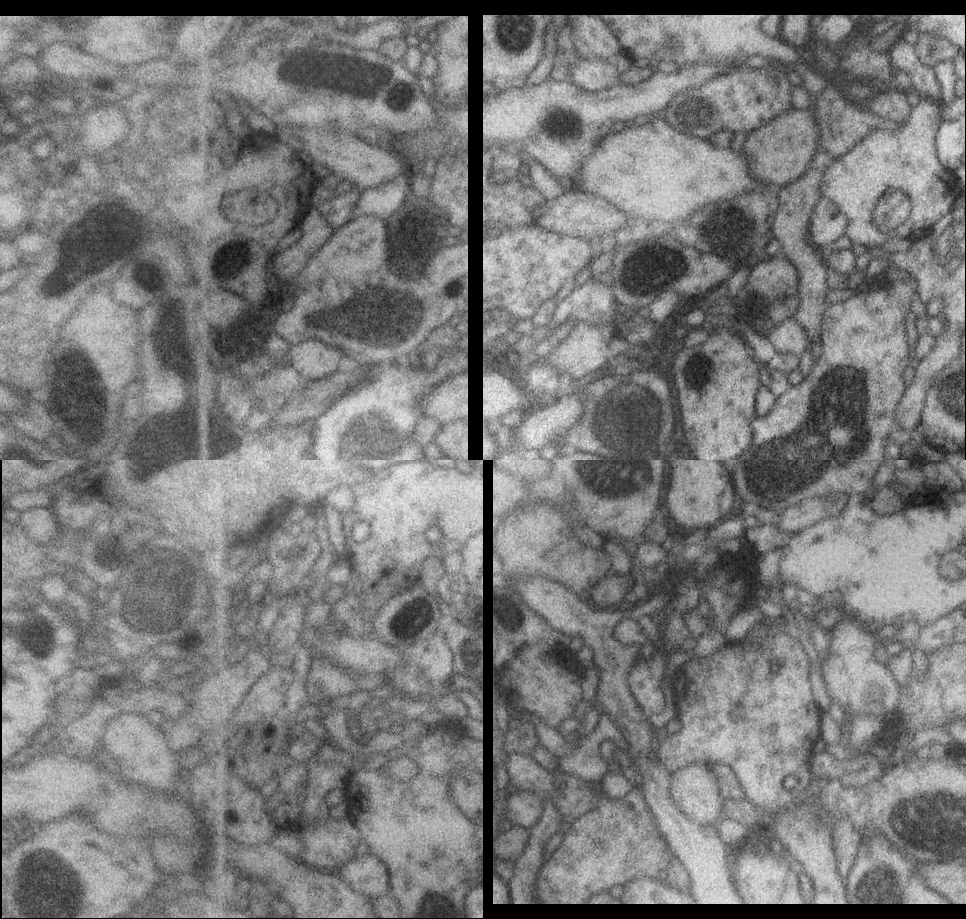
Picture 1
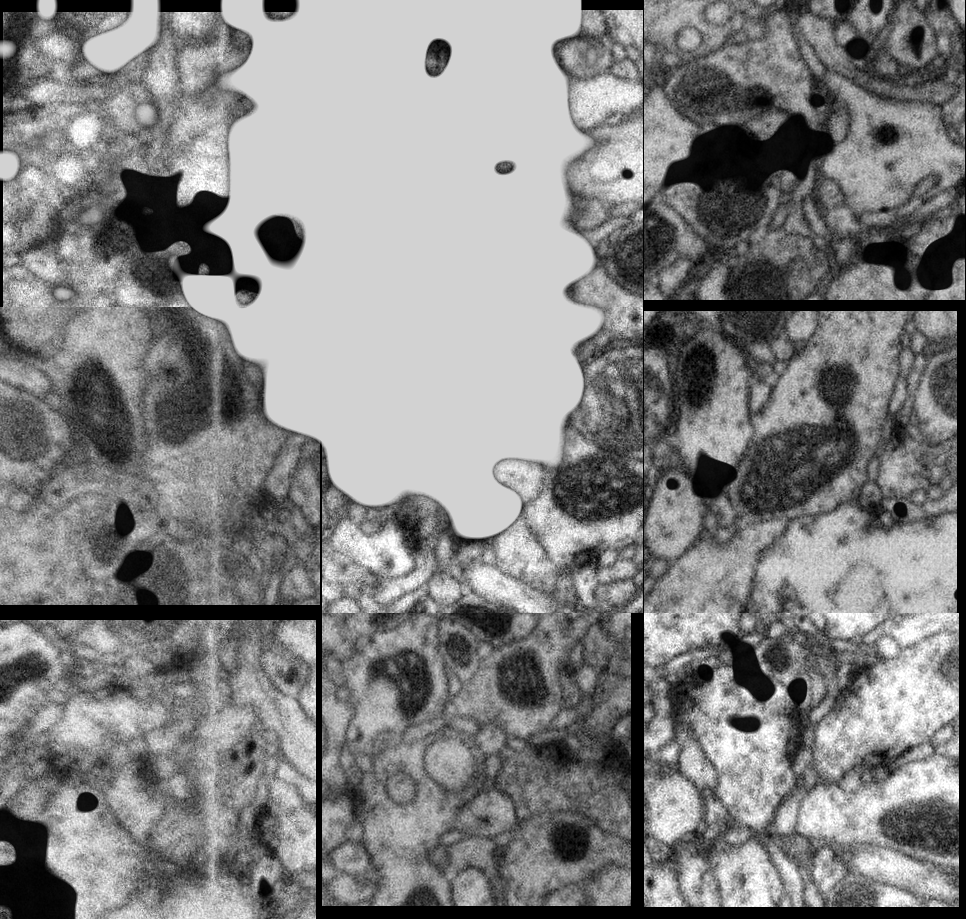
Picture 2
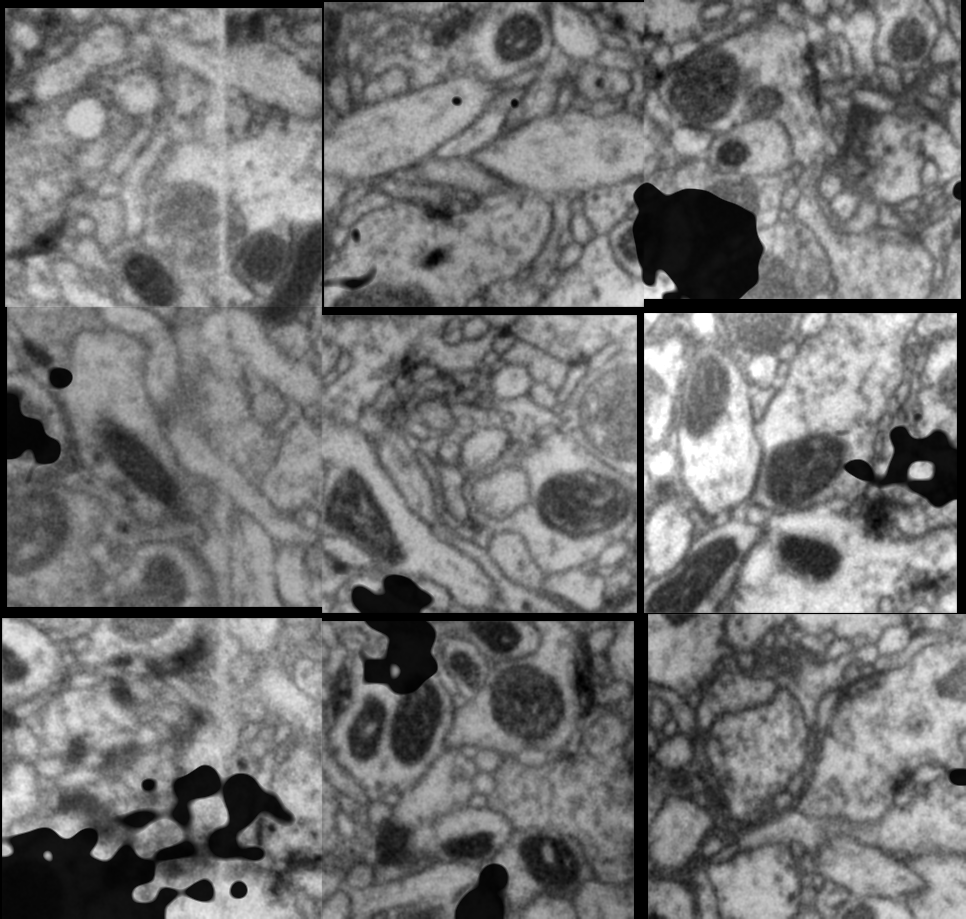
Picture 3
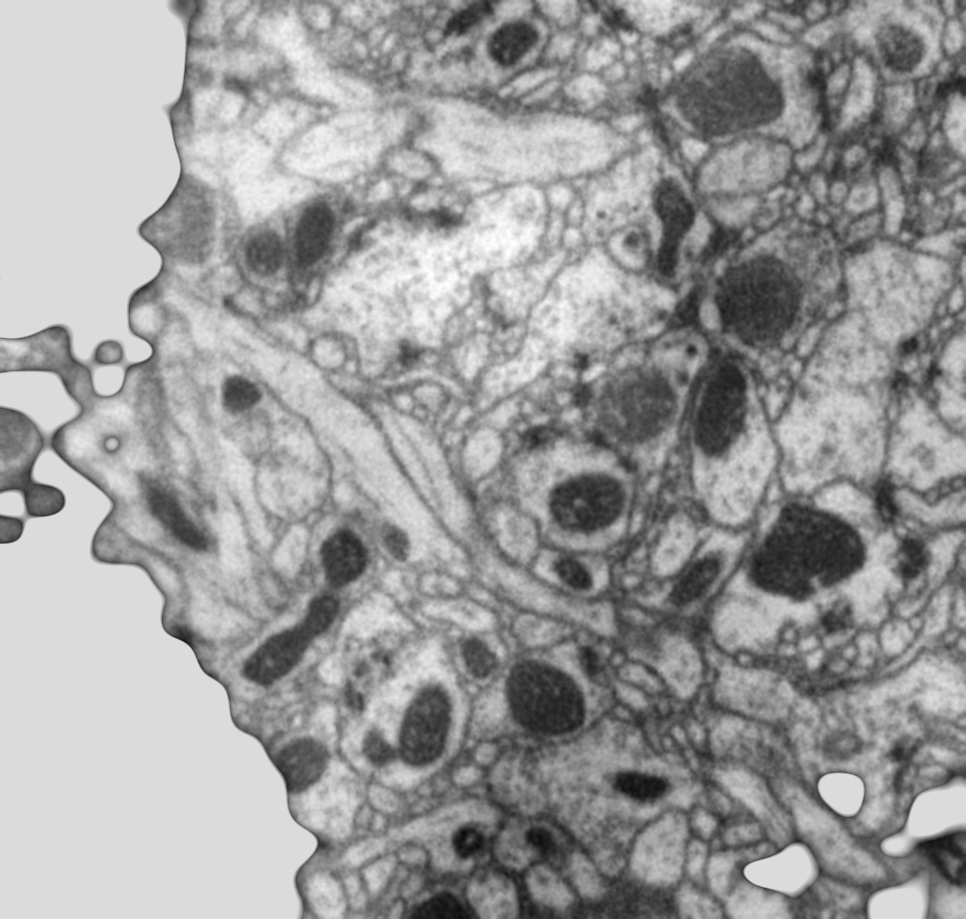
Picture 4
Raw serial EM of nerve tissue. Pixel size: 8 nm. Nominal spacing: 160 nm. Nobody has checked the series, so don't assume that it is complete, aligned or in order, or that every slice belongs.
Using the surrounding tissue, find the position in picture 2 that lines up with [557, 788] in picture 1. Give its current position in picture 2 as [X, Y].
[533, 790]

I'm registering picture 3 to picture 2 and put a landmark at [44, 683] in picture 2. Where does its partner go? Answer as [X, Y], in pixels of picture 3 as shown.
[52, 681]

